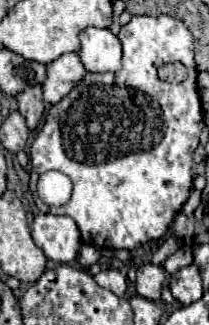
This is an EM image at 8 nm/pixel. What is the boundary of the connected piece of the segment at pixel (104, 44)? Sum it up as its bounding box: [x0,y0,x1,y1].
[79,27,121,73]

